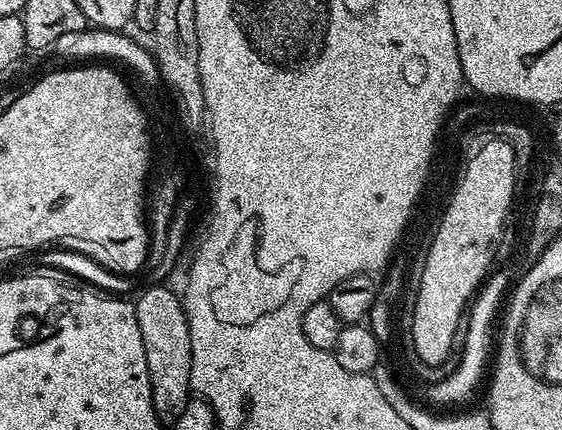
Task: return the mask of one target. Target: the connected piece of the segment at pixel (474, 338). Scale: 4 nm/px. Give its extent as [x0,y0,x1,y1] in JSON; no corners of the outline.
[424,272,512,406]

